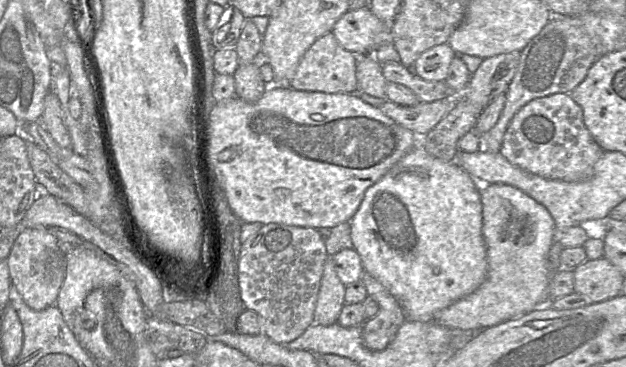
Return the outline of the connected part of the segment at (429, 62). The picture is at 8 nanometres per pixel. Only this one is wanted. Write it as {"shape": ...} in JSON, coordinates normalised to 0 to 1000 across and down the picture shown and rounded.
{"shape":[[[716,117],[693,125],[666,158],[657,193],[681,221],[709,221],[728,150]]]}

